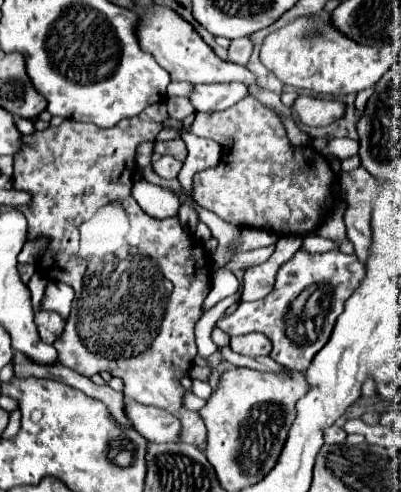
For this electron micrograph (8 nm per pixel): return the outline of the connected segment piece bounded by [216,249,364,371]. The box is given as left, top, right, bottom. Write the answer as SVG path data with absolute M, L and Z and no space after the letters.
M298 249L298 253L294 253L294 257L282 265L282 269L278 269L276 275L276 283L274 289L260 301L252 301L252 303L240 303L238 309L230 315L224 315L216 327L222 329L228 335L246 335L246 333L254 333L260 331L264 335L268 335L274 343L274 349L270 353L270 357L280 363L286 365L290 369L298 369L298 371L306 371L310 361L314 359L314 355L328 343L332 327L338 319L338 315L344 309L344 301L358 289L358 285L362 283L364 277L364 267L358 261L356 255L344 255L342 251L328 251L328 253L306 253L306 249Z

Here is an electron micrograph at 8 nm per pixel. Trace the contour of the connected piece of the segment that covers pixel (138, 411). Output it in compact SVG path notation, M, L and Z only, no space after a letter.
M126 399L126 415L134 423L134 429L152 443L180 443L182 425L172 413L158 407L146 407Z

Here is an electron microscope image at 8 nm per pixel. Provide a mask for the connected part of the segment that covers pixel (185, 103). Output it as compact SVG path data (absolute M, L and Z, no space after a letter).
M168 97L166 99L166 109L168 109L168 115L172 119L178 119L178 121L182 121L190 113L194 113L194 107L190 105L190 101L186 97Z

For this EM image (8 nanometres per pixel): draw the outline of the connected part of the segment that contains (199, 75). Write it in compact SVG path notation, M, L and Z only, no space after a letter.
M146 5L140 9L140 27L138 27L138 39L140 47L144 51L150 51L152 57L158 61L160 67L164 67L172 81L188 81L188 83L244 83L248 89L258 87L256 75L250 73L246 67L220 61L214 51L200 39L200 35L192 29L190 23L186 23L182 17L178 17L172 9L156 9L152 5Z

